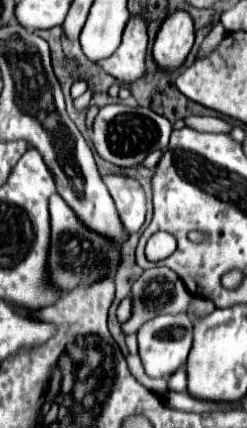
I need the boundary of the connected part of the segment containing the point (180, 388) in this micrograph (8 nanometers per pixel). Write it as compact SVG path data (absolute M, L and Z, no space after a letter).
M182 366L180 370L176 370L170 378L168 378L168 388L174 392L186 392L186 366Z

